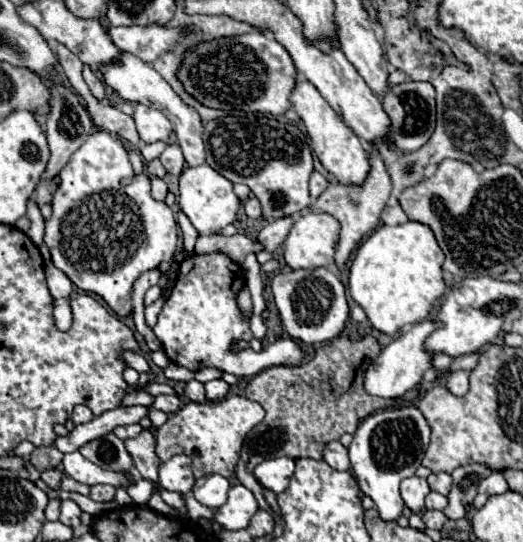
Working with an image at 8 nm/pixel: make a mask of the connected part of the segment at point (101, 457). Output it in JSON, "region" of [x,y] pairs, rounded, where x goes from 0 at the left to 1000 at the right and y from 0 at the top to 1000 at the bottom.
{"region":[[[205,801],[197,808],[185,808],[170,819],[163,819],[151,834],[166,849],[174,849],[178,856],[185,856],[201,867],[216,867],[216,871],[254,867],[250,841],[243,838],[235,812],[228,812],[220,801]]]}

